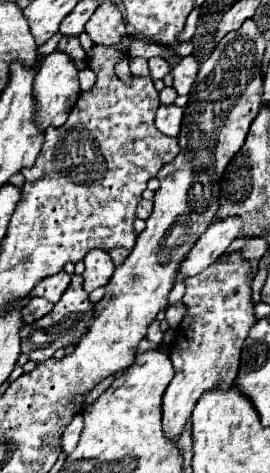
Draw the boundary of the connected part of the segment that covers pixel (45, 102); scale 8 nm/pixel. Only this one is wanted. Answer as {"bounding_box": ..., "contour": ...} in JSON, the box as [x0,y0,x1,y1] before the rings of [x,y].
{"bounding_box":[34,51,80,131],"contour":[[[54,51],[46,59],[42,59],[40,69],[34,77],[34,99],[36,99],[34,123],[38,125],[38,129],[46,131],[48,127],[64,125],[78,97],[80,97],[80,85],[78,85],[78,69],[74,61],[60,51]]]}

